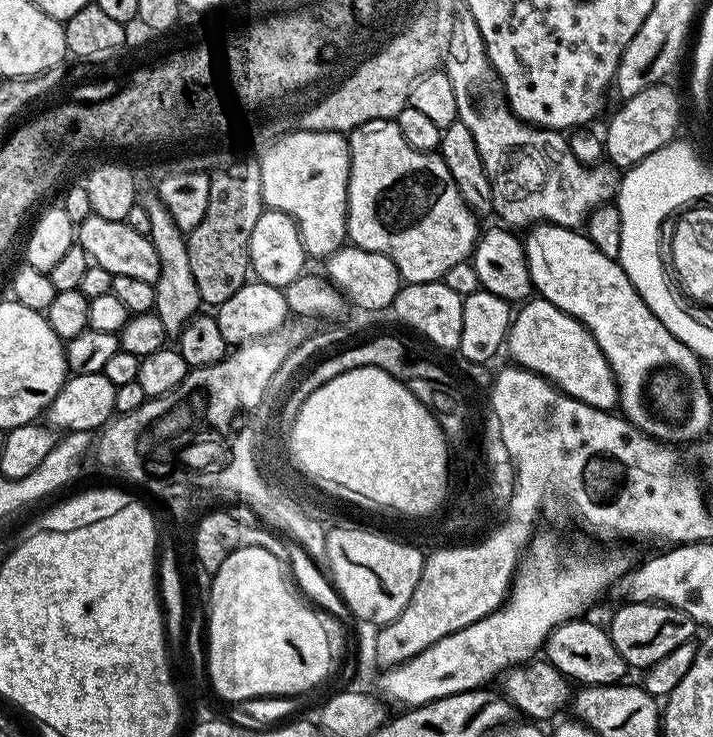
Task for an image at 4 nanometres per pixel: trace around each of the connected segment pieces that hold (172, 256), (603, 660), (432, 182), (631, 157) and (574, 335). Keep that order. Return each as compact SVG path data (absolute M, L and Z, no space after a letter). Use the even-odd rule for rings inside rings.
M159 199L147 201L146 207L150 214L150 230L147 237L152 241L154 250L158 252L160 273L156 279L156 306L155 314L162 318L162 326L166 326L169 337L176 338L185 324L201 311L202 301L198 294L198 286L194 282L194 273L190 270L190 254L185 233L174 226L174 218L162 207Z
M588 618L567 620L555 628L546 641L546 659L567 676L569 681L580 686L618 684L630 672L630 665L622 658L622 654L618 654L618 646L614 646L607 627L599 628L598 625L591 624Z
M395 120L362 122L346 136L350 154L348 179L348 240L355 247L374 254L386 254L398 266L404 284L425 284L443 281L450 266L468 260L476 250L482 231L475 212L466 206L446 162L436 152L419 152L402 138Z
M667 83L652 84L642 94L623 101L620 109L608 120L608 129L602 132L607 159L617 169L627 170L641 163L643 159L660 147L677 139L676 127L680 124L680 100Z
M529 298L515 309L512 325L508 331L506 352L512 355L511 363L513 365L546 378L561 392L573 396L576 400L605 410L615 409L619 405L620 388L616 385L616 375L612 373L612 368L606 362L606 354L602 354L594 334L590 334L590 330L585 324L578 322L570 314L558 310L558 306L554 306L548 300Z

